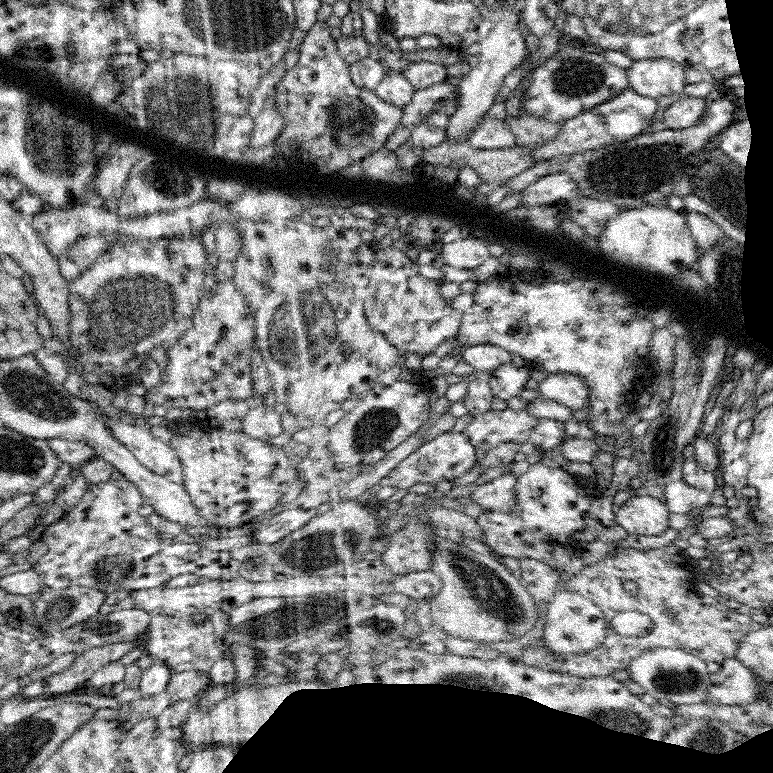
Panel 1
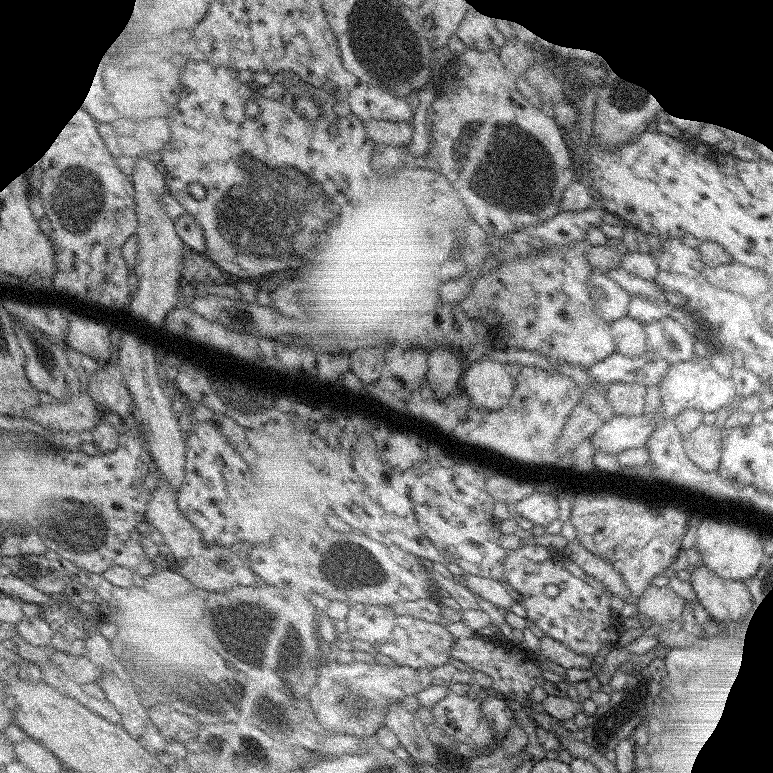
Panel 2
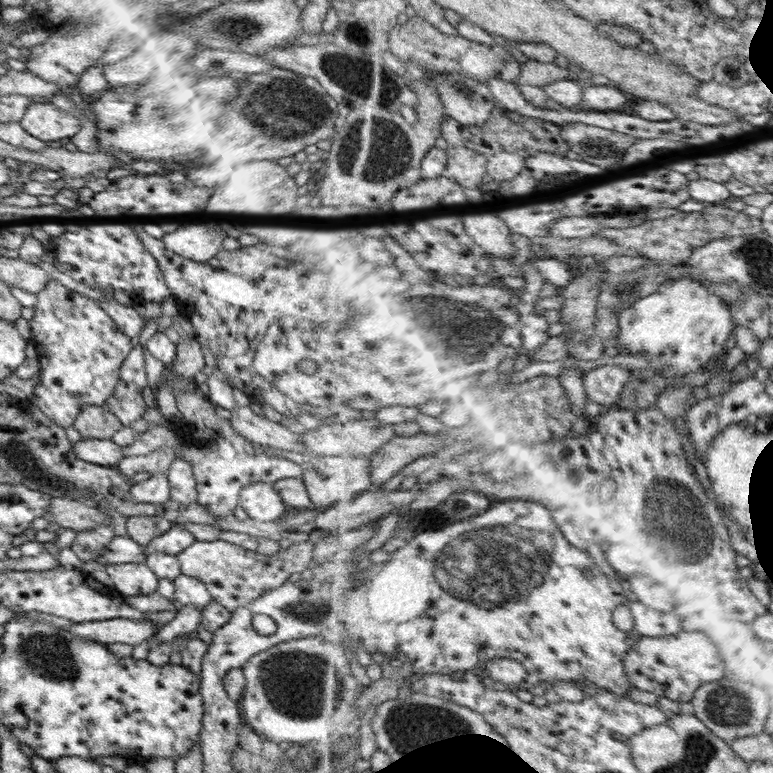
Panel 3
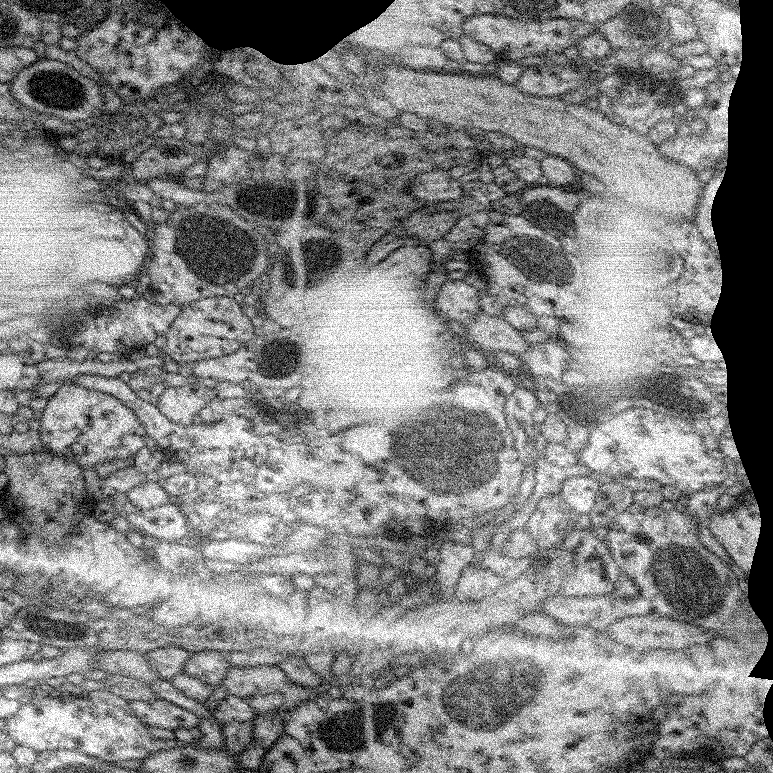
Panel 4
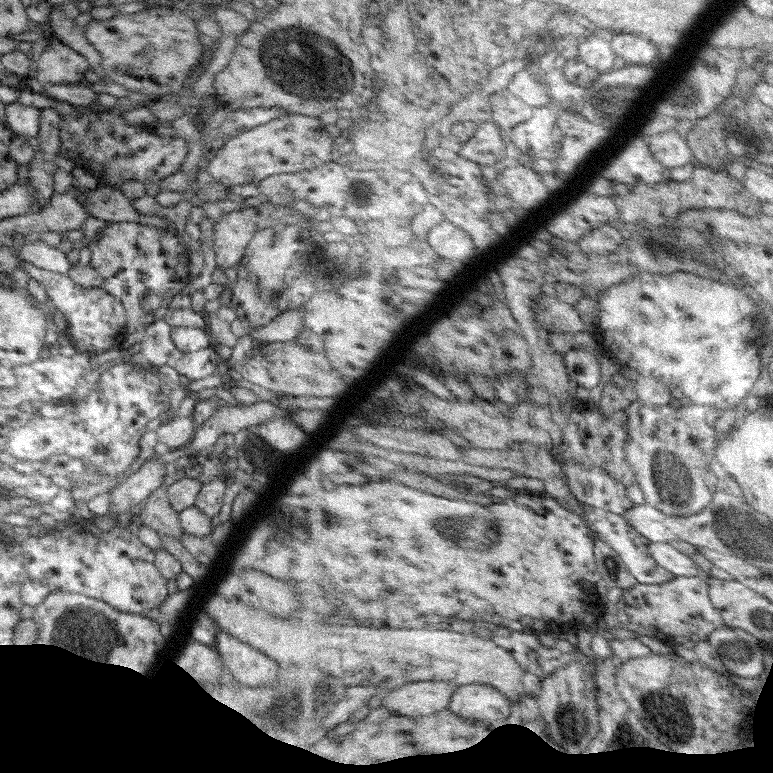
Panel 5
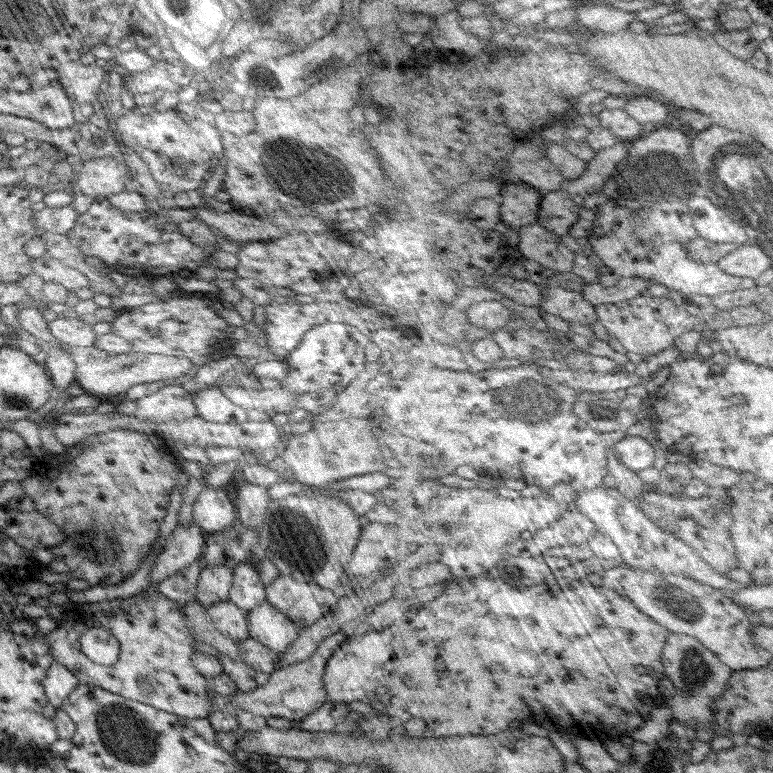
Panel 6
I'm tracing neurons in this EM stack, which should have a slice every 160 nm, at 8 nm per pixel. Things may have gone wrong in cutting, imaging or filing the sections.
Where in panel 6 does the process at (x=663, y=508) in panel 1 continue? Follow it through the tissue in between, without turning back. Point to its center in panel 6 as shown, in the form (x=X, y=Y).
(x=99, y=177)

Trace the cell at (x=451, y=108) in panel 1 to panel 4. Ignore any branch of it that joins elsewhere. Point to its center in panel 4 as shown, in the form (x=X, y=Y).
(x=207, y=667)

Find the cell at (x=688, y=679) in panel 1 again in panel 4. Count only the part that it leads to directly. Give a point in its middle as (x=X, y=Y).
(x=51, y=89)

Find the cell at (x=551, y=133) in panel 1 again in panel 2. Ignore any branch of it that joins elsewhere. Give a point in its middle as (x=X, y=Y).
(x=704, y=445)

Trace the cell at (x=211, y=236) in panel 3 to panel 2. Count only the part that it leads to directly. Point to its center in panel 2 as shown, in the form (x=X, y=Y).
(x=491, y=589)

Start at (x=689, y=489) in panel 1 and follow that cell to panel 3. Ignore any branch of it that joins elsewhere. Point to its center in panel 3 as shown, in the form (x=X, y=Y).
(x=12, y=134)

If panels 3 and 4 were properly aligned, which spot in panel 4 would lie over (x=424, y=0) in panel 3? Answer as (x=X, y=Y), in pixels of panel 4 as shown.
(x=365, y=107)

